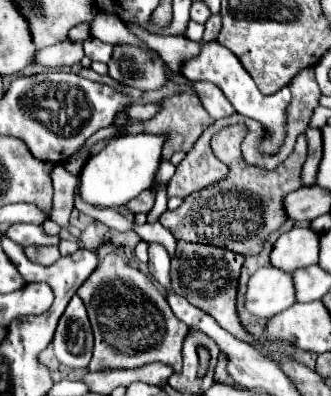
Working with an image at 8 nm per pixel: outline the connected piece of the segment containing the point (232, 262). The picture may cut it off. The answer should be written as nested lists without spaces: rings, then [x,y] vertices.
[[[178,241],[176,255],[172,257],[172,277],[174,277],[174,291],[178,295],[184,295],[190,303],[210,313],[218,321],[218,325],[222,325],[234,337],[246,343],[252,343],[252,337],[240,327],[240,321],[236,315],[236,285],[238,285],[236,281],[240,275],[242,261],[244,261],[242,255],[232,253],[228,249]]]

